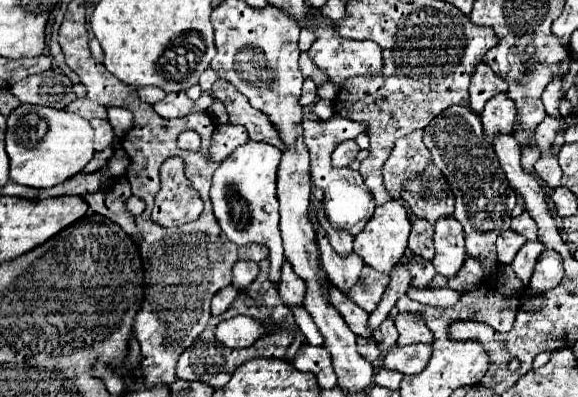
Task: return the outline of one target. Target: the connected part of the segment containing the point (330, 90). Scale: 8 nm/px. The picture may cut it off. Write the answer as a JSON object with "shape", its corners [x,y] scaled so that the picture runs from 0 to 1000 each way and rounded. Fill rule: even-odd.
{"shape":[[[557,209],[554,219],[547,219],[547,234],[550,234],[550,244],[554,249],[567,249],[567,254],[574,254],[578,244],[581,244],[581,234],[585,234],[585,219],[578,214],[578,209]]]}

